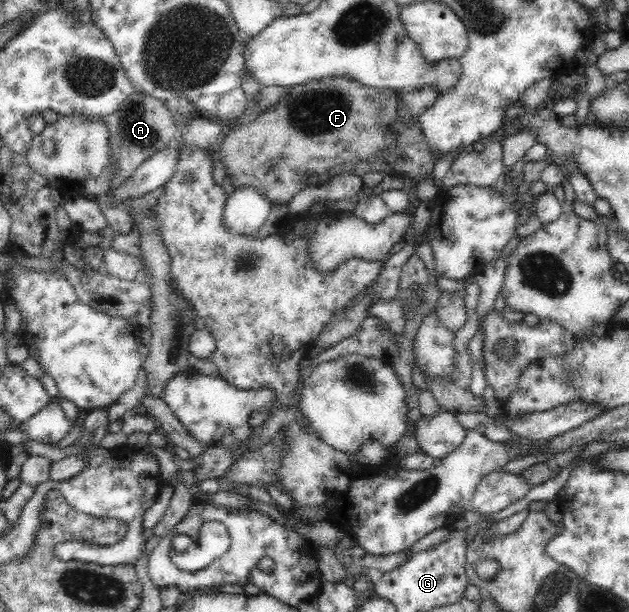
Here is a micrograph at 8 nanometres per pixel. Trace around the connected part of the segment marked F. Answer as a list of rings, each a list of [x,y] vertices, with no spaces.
[[[319,79],[299,86],[291,86],[289,94],[285,94],[279,103],[270,107],[264,114],[255,121],[242,126],[230,126],[227,128],[224,139],[221,141],[219,151],[214,153],[215,162],[219,161],[225,169],[226,176],[229,176],[231,184],[237,189],[241,187],[253,187],[259,194],[265,196],[271,204],[287,204],[288,201],[305,187],[322,187],[338,176],[359,175],[364,176],[369,172],[383,172],[386,175],[404,174],[405,176],[431,175],[435,165],[435,156],[429,150],[429,144],[423,138],[423,132],[418,124],[407,126],[406,118],[403,116],[401,104],[396,92],[393,90],[375,90],[371,87],[364,87],[351,79]]]

